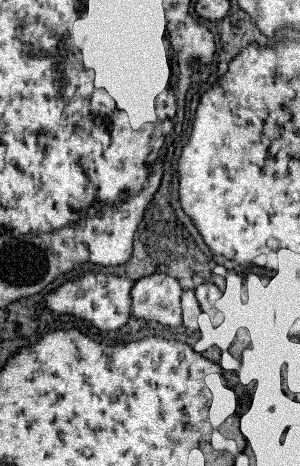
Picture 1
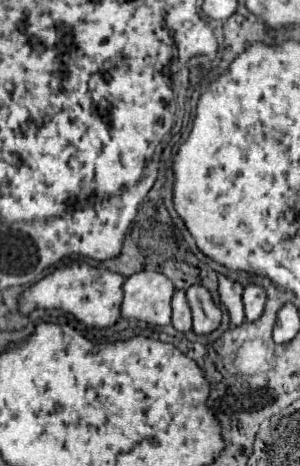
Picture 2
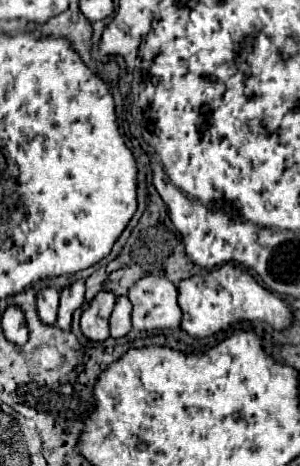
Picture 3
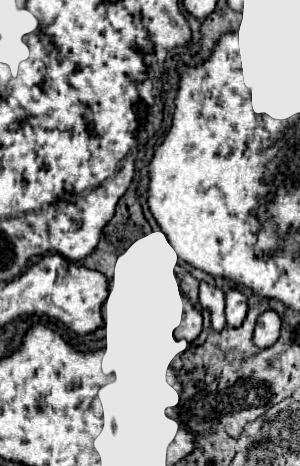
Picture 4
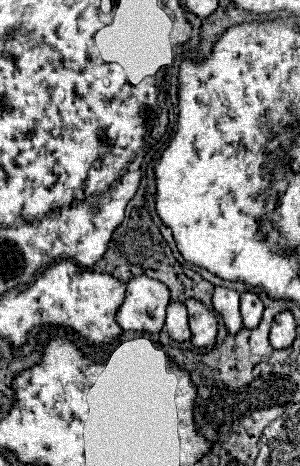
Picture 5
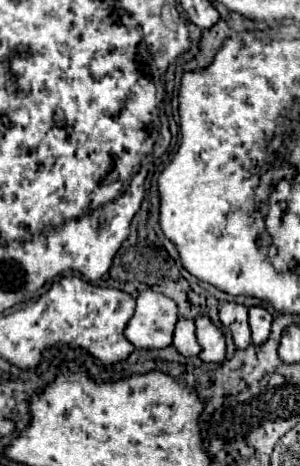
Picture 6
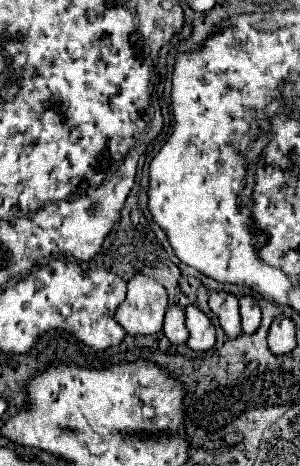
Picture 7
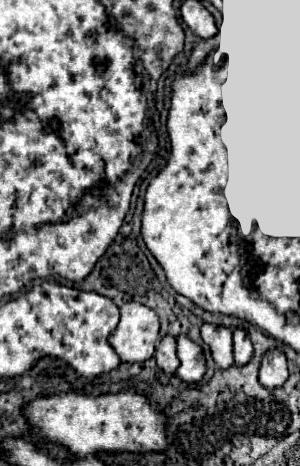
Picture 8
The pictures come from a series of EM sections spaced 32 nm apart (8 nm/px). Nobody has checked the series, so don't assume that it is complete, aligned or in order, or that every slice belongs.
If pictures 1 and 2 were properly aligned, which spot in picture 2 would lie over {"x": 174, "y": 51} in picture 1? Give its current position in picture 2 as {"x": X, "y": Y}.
{"x": 179, "y": 50}

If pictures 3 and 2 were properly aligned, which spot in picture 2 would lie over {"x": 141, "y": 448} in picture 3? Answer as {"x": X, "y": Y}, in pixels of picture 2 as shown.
{"x": 153, "y": 443}

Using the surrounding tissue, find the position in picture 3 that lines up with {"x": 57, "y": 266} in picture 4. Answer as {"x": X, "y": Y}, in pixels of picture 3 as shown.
{"x": 228, "y": 274}

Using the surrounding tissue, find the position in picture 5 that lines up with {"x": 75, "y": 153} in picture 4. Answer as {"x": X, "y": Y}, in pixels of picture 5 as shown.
{"x": 84, "y": 160}

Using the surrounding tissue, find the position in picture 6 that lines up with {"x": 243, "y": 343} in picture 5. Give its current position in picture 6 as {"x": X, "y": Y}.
{"x": 253, "y": 356}

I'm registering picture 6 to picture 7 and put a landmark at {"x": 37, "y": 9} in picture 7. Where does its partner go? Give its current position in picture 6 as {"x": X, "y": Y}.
{"x": 40, "y": 26}

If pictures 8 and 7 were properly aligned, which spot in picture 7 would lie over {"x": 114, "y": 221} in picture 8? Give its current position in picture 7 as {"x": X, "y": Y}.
{"x": 117, "y": 196}

